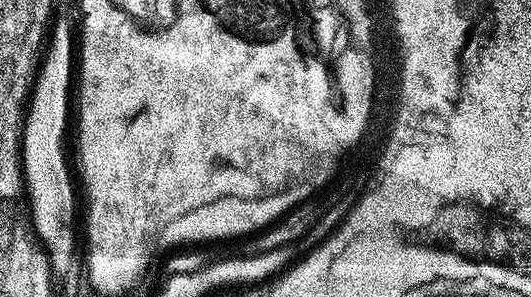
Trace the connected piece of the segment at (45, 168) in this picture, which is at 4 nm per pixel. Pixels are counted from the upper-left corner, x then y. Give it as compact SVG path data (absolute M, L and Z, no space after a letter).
M66 23L56 26L56 35L51 35L50 45L42 58L42 65L34 79L30 105L26 110L22 131L22 165L26 183L26 197L30 203L32 227L41 246L48 253L48 262L53 273L61 279L78 266L76 259L76 194L72 191L72 178L68 175L68 162L64 159L64 133L68 130L68 89L74 86L74 34Z

